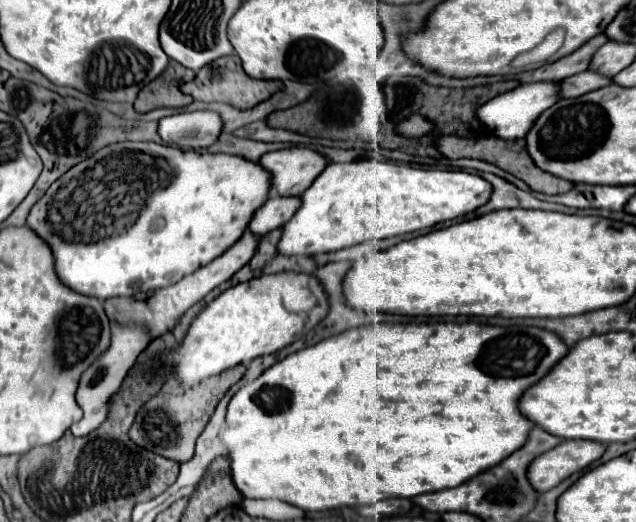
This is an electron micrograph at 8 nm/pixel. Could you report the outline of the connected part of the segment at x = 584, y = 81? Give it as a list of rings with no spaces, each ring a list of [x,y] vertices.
[[[586,70],[586,72],[580,72],[580,74],[574,74],[572,78],[564,78],[564,82],[558,82],[560,86],[560,98],[578,98],[582,94],[588,94],[592,90],[598,90],[600,86],[606,86],[610,84],[612,80],[592,72],[592,70]]]

